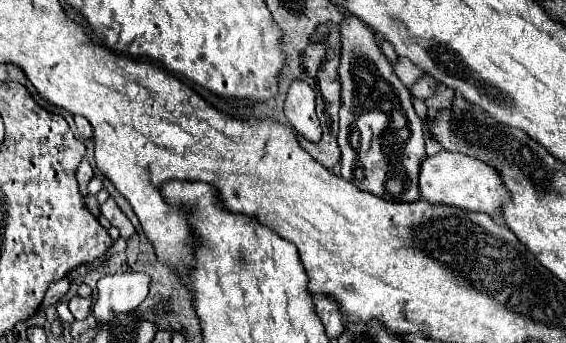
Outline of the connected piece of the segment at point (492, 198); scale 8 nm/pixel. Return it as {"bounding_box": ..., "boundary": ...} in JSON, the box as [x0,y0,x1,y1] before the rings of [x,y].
{"bounding_box":[419,150,511,216],"boundary":[[[441,150],[439,154],[425,158],[425,162],[421,164],[419,188],[421,188],[421,198],[433,204],[457,206],[469,212],[485,212],[489,216],[499,214],[501,206],[511,200],[511,194],[503,178],[493,166],[487,166],[485,162],[471,158],[467,154],[449,152],[449,150]]]}

